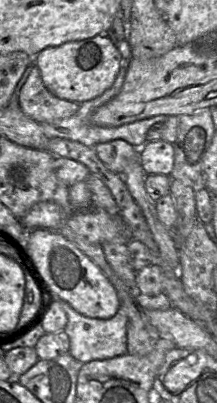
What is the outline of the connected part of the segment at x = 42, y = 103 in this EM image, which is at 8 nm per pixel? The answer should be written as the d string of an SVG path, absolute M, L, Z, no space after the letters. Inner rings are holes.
M36 66L19 93L19 106L25 115L38 123L71 117L79 109L78 103L53 95L44 85Z

